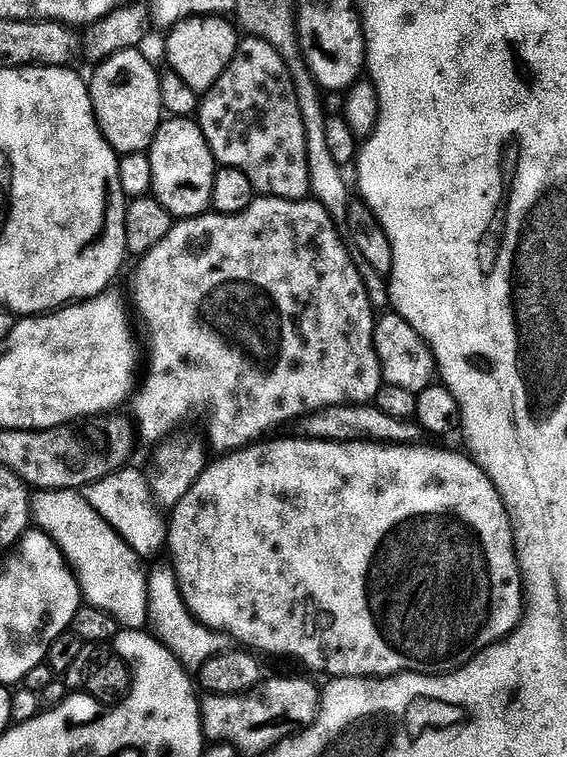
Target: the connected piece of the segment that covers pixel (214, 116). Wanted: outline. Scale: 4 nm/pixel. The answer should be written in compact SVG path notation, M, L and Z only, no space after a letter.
M249 35L236 47L230 66L214 82L210 91L203 93L198 123L206 142L220 168L242 170L250 178L253 193L277 196L283 200L306 200L312 192L308 165L308 135L298 102L292 71L270 42Z

